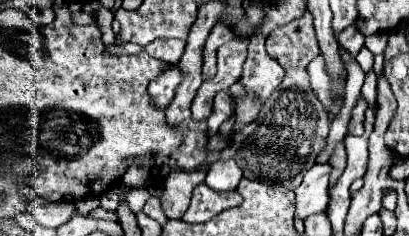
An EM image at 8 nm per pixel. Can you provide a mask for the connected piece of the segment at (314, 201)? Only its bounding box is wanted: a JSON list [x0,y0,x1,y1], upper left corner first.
[296,164,330,218]

